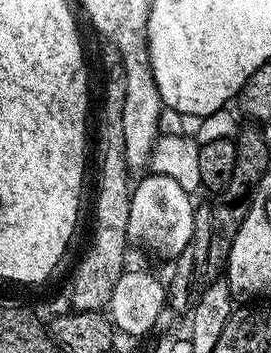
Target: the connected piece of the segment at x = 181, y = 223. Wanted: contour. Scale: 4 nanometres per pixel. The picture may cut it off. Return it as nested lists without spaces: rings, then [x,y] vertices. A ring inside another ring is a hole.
[[[157,172],[146,175],[132,188],[127,238],[132,244],[145,247],[161,259],[174,261],[193,235],[196,204],[192,194],[183,189],[173,177]]]

